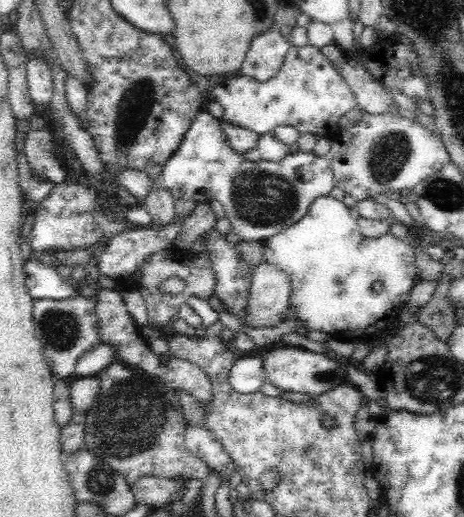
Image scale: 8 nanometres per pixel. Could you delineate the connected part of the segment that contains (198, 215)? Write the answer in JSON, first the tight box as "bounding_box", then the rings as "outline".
{"bounding_box":[175,205,217,251],"outline":[[[197,205],[195,211],[185,219],[185,225],[183,225],[179,237],[175,239],[175,245],[181,251],[189,251],[193,247],[193,241],[199,235],[209,233],[215,223],[217,223],[217,219],[215,219],[215,215],[211,211],[211,205]]]}

